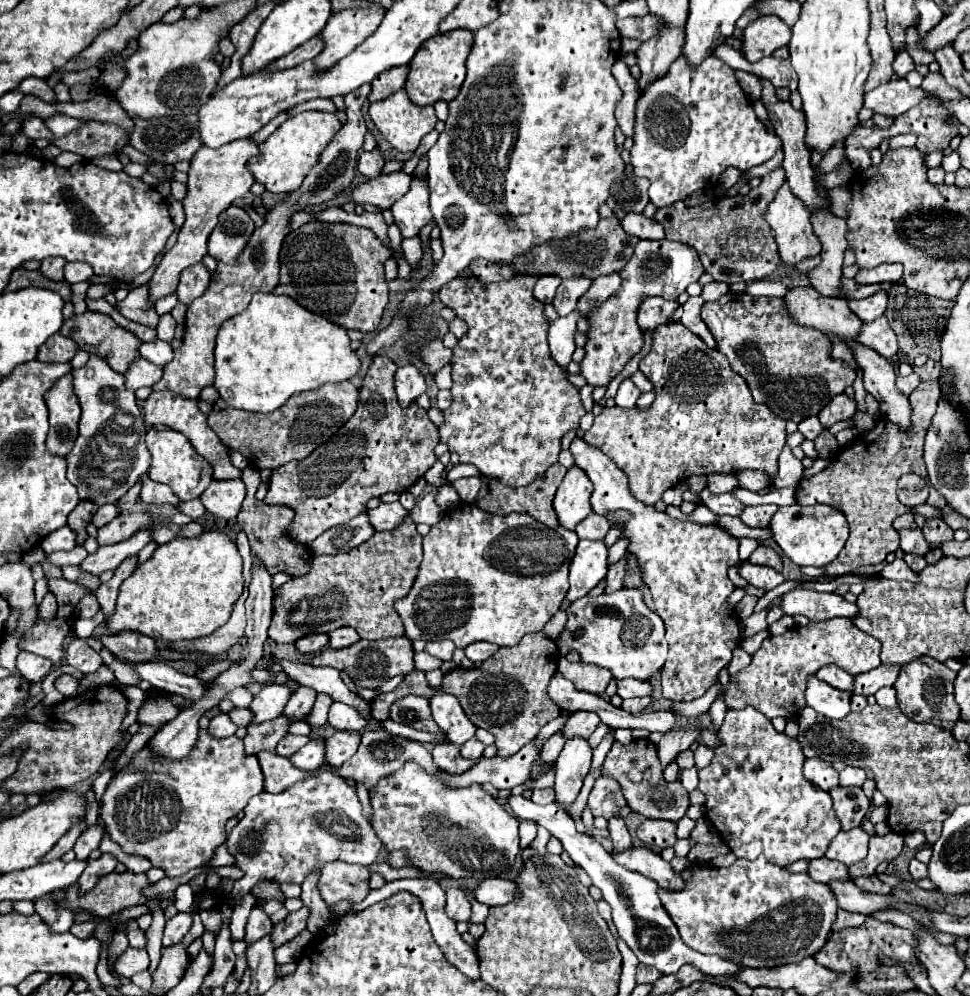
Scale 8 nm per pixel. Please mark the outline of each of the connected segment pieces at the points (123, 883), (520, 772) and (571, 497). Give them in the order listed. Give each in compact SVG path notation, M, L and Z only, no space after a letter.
M111 872L107 878L99 880L99 886L95 890L87 892L85 896L79 896L77 886L69 886L67 892L67 906L75 912L77 908L91 910L99 916L113 916L123 912L129 906L145 904L147 896L143 894L143 888L147 888L151 882L145 874L133 874L133 872Z
M533 740L527 742L515 756L511 758L481 758L481 762L477 766L473 766L471 770L467 770L465 774L459 776L451 776L445 774L443 778L451 784L451 786L469 786L469 784L493 784L495 788L515 788L523 782L527 782L527 778L531 776L531 766L537 760L537 756L541 754L543 744L535 744Z
M573 466L571 470L567 470L567 476L557 488L553 500L559 524L567 530L575 530L575 526L593 512L589 498L591 498L591 480L587 478L587 474L583 474L583 470Z

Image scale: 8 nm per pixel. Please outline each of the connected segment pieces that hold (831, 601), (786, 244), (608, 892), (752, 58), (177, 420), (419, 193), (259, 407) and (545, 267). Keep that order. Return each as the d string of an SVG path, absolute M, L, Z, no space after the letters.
M791 590L783 594L781 608L785 614L803 614L811 622L825 622L837 616L855 618L859 614L859 606L847 602L837 594L821 594L815 590Z
M787 182L779 188L773 202L769 204L765 220L769 222L769 226L771 226L773 234L775 234L775 240L777 240L777 246L779 246L777 252L779 252L783 264L795 266L797 262L801 262L805 258L811 258L811 256L817 256L821 252L821 242L813 234L813 226L809 222L807 208L803 206L803 202L799 202L799 198L795 198L795 194L791 194Z
M509 796L509 808L517 818L533 820L539 826L545 826L555 838L561 840L563 848L573 858L573 862L579 864L591 876L593 884L603 892L603 898L611 904L617 934L619 934L619 938L623 938L627 942L627 946L635 952L635 956L639 958L641 964L655 966L663 974L675 974L683 964L693 964L703 974L713 974L713 976L729 976L731 978L731 976L741 972L741 966L735 962L729 962L729 960L719 958L719 956L699 954L699 952L691 950L687 944L683 944L683 940L679 938L679 930L677 930L675 922L671 922L671 916L667 914L667 910L663 908L663 904L659 900L661 888L651 878L619 866L613 860L611 852L607 852L599 844L599 840L585 836L585 834L579 834L575 824L573 824L573 818L567 812L563 812L557 804L537 806L523 796Z
M757 18L757 22L751 22L751 26L747 26L747 30L743 32L743 58L749 62L757 62L763 56L771 56L777 48L787 46L789 40L791 28L781 18Z
M153 390L151 396L143 404L143 414L145 414L145 420L149 424L165 424L171 430L177 430L177 432L185 434L189 438L191 446L197 450L197 454L201 454L205 460L211 462L211 466L213 466L213 478L215 480L241 478L241 470L231 464L229 454L227 454L227 448L223 446L223 442L209 428L207 416L199 410L197 400L187 400L187 398L183 398L179 394L173 394L173 392L157 392L157 390Z
M413 178L411 190L393 204L391 208L395 216L395 224L401 230L403 238L413 238L419 234L419 230L431 222L431 210L429 210L429 188L425 180Z
M257 292L249 302L247 310L239 316L229 318L221 324L215 346L215 388L219 396L231 406L247 412L273 412L281 408L293 394L315 390L327 382L343 382L359 372L359 358L351 350L351 340L347 330L327 322L323 316L317 316L293 298L263 294Z
M609 216L609 218L601 218L595 228L583 228L583 230L579 230L579 232L575 232L575 234L563 238L563 240L547 240L545 244L527 250L527 254L521 254L521 256L513 258L511 262L497 262L495 264L495 262L479 258L479 260L471 262L467 266L467 270L463 270L459 276L461 278L475 278L483 284L513 278L517 274L559 276L563 280L585 276L589 280L595 280L595 278L605 276L605 274L621 272L623 266L629 262L637 242L639 242L637 236L625 234L623 228L621 228L621 222L615 216Z

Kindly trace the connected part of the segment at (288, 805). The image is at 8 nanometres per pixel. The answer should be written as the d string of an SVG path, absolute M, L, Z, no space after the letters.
M317 772L279 794L261 792L251 798L243 820L231 830L225 844L235 856L237 866L245 872L245 876L233 884L231 904L221 908L227 918L231 918L235 902L249 894L261 880L303 884L309 874L321 872L327 862L335 860L369 866L387 858L393 868L407 864L403 854L387 854L387 850L383 850L369 820L363 816L363 806L355 788L333 772Z

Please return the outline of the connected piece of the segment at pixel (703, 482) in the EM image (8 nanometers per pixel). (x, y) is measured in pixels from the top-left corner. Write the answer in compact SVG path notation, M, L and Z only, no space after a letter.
M693 475L687 478L686 482L689 485L689 491L699 495L707 485L707 477L703 475Z

